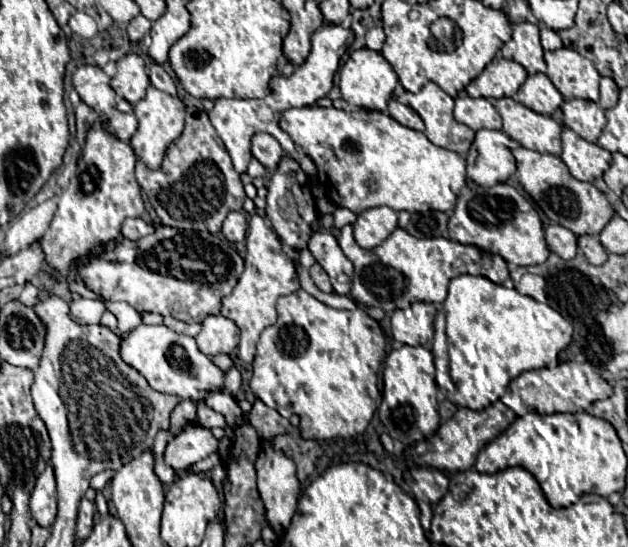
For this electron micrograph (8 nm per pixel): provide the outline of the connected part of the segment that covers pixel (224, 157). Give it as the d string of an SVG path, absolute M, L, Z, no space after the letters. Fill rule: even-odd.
M187 107L185 131L173 145L169 145L163 165L153 171L137 161L135 177L155 207L161 225L209 231L217 235L229 211L243 211L245 191L241 177L233 169L229 153L225 151L225 145L221 143L221 137L211 125L207 113L197 107Z

